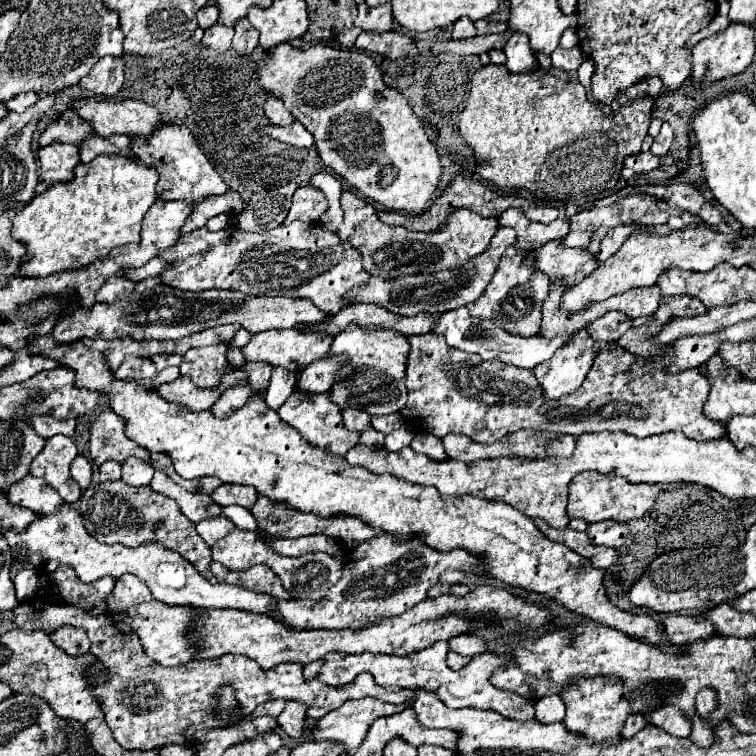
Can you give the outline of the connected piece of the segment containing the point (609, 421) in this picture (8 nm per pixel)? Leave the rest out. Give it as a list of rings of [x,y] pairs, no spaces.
[[[433,333],[407,339],[411,345],[407,361],[409,401],[401,415],[437,437],[463,433],[477,443],[495,443],[519,429],[541,429],[575,437],[599,431],[623,431],[635,437],[681,431],[691,439],[717,439],[725,435],[723,423],[703,415],[709,385],[697,369],[667,373],[663,365],[649,363],[647,371],[629,373],[629,367],[637,361],[635,355],[623,347],[603,349],[579,391],[559,397],[559,401],[543,401],[543,389],[539,389],[531,369],[483,361],[479,355],[449,347],[443,337]]]

